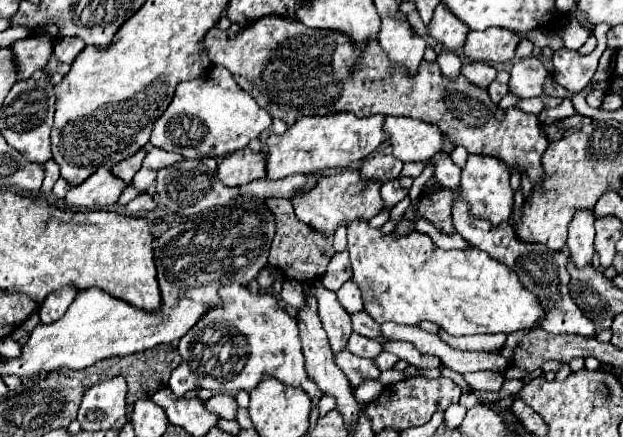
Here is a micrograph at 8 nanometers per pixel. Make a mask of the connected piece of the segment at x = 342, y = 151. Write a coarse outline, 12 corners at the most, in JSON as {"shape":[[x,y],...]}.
{"shape":[[384,115],[300,117],[270,135],[266,177],[344,169],[388,139]]}

